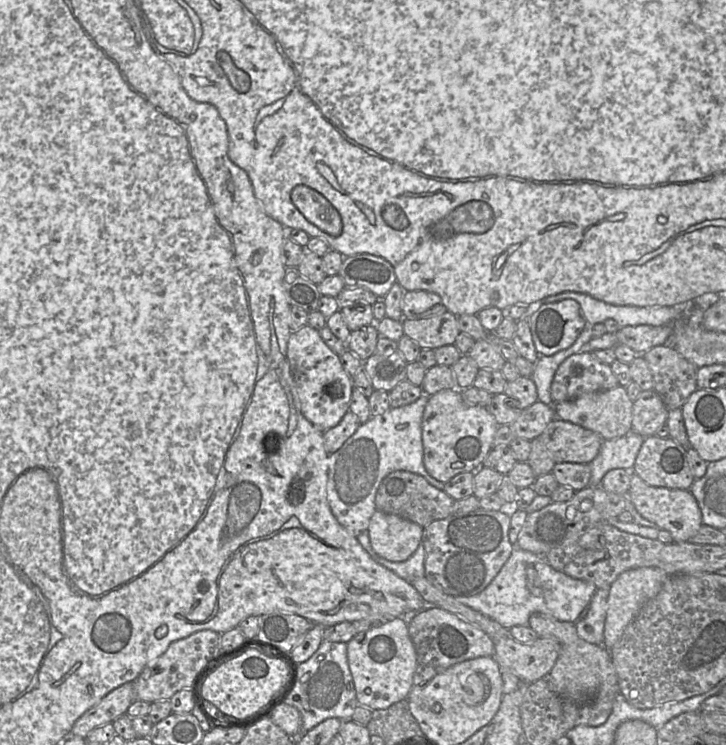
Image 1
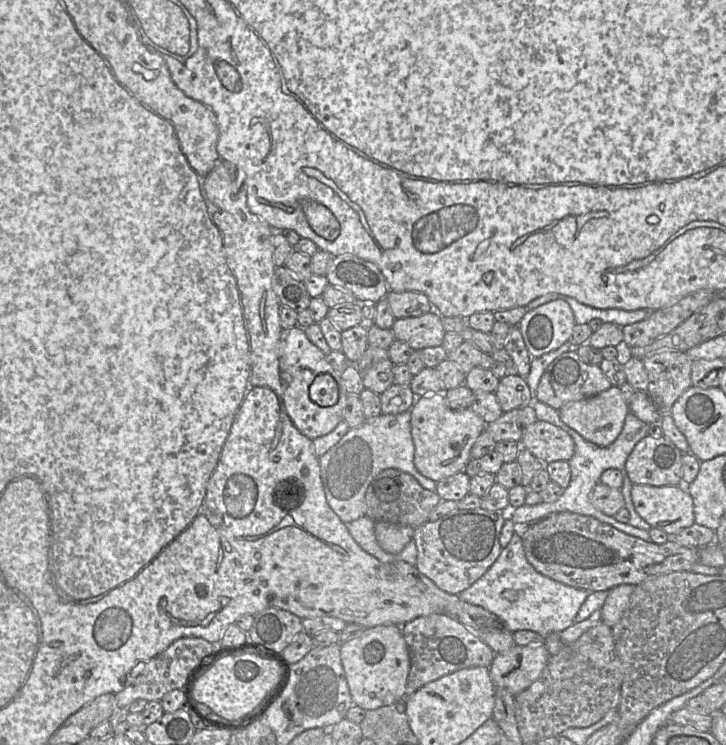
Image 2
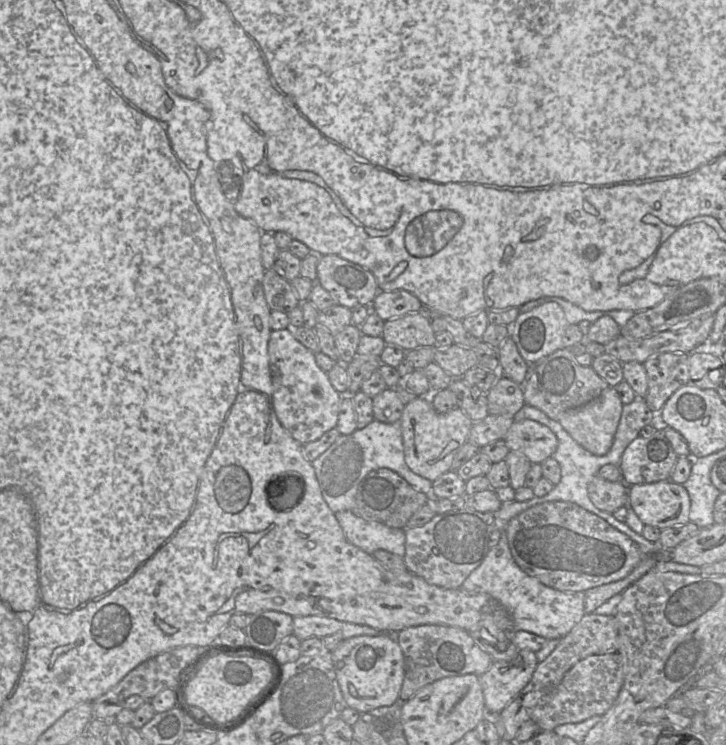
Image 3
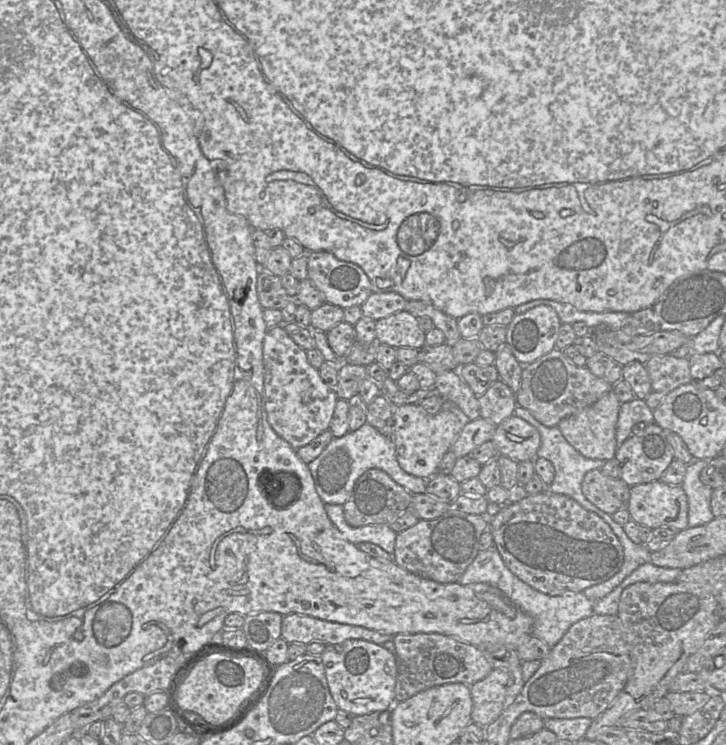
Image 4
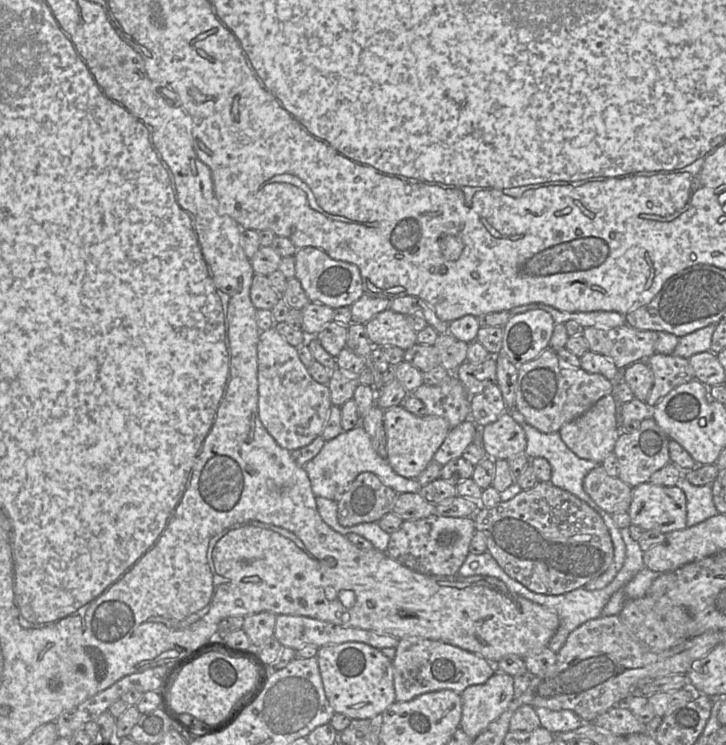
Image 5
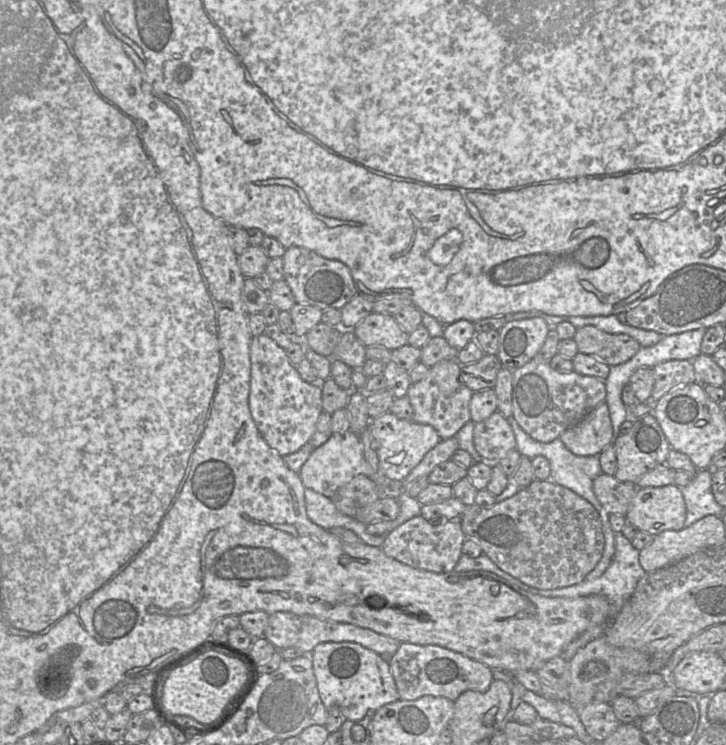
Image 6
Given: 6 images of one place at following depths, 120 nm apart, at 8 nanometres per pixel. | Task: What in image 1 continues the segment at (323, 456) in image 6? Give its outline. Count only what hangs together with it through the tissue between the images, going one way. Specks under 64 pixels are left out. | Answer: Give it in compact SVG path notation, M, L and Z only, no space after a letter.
M423 394L415 402L389 408L383 414L371 416L338 449L329 455L327 501L337 521L357 537L368 530L376 511L375 497L381 481L394 471L408 471L421 475L439 490L445 484L429 475L423 463L422 418L429 395Z

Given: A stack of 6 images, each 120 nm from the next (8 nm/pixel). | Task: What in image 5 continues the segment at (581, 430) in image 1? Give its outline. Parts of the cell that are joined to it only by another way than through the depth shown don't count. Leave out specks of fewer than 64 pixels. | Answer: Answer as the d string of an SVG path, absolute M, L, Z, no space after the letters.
M505 411L493 423L481 429L481 443L491 459L509 460L525 454L526 435L523 428Z

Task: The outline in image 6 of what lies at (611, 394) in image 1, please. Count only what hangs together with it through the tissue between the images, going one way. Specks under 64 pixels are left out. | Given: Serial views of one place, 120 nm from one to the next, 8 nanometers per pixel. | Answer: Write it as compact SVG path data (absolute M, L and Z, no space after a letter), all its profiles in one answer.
M603 402L598 405L579 423L564 431L559 438L568 450L577 456L599 455L605 447L613 444L614 440L614 431L607 403Z

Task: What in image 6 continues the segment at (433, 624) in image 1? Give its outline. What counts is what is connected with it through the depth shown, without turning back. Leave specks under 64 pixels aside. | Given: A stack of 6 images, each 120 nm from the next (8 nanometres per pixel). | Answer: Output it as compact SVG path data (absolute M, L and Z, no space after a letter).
M402 642L389 665L400 700L416 700L430 695L444 697L454 702L463 692L486 692L493 679L493 670L485 664L461 653L437 645L417 645Z

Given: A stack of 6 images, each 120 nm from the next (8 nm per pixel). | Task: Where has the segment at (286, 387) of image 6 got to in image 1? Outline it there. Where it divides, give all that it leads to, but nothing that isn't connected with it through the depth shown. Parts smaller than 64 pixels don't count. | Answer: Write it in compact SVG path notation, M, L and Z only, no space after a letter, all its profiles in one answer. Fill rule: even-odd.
M305 325L291 332L287 343L287 358L301 414L322 432L338 425L349 410L353 391L352 378L345 372L340 356L325 344L319 331ZM327 385L336 385L339 388L339 396L336 399L330 399L325 393Z

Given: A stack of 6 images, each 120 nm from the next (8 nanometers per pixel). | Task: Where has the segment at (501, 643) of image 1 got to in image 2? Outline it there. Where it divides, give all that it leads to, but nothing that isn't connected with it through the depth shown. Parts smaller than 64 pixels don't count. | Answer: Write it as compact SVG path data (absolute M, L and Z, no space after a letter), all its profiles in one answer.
M544 643L527 646L514 645L506 652L495 654L489 673L495 688L506 688L514 696L527 689L542 673L550 657Z

